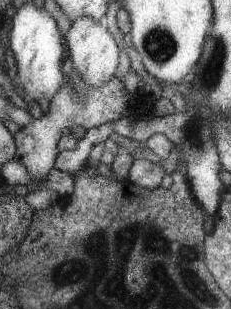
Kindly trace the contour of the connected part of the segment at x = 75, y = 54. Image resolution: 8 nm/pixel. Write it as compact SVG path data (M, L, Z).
M89 16L82 17L73 23L66 36L73 65L89 85L101 87L115 76L120 51L105 22L99 22Z

